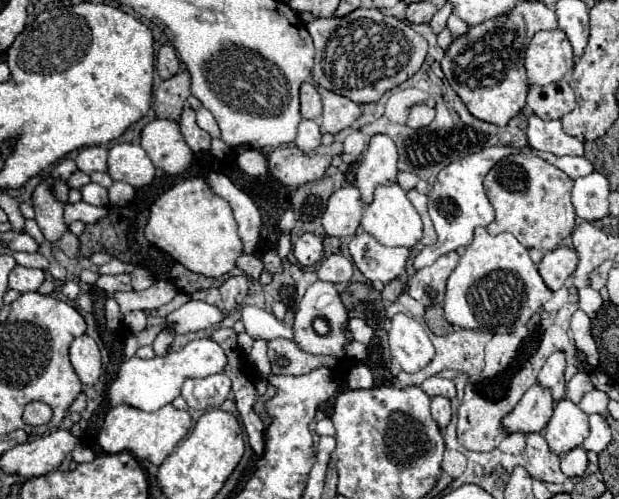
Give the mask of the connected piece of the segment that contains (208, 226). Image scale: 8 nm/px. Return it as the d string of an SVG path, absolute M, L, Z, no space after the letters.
M191 177L173 185L153 205L147 219L145 239L167 251L175 261L189 271L203 273L207 277L221 277L235 267L237 257L243 253L241 239L237 235L237 223L231 205L217 197L203 177Z

